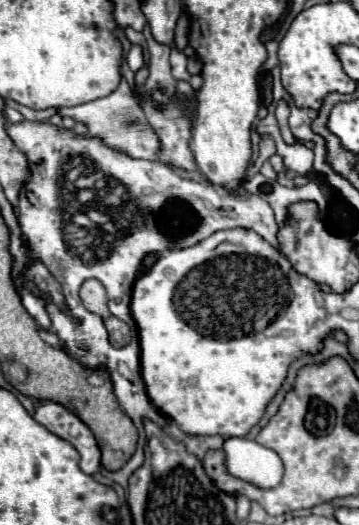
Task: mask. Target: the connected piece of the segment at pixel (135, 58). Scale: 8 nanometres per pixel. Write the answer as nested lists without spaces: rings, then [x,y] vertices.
[[[132,45],[132,49],[130,49],[130,53],[128,53],[126,61],[128,61],[128,67],[130,67],[132,71],[138,71],[140,67],[144,67],[144,57],[142,57],[142,49],[140,49],[138,45]]]

